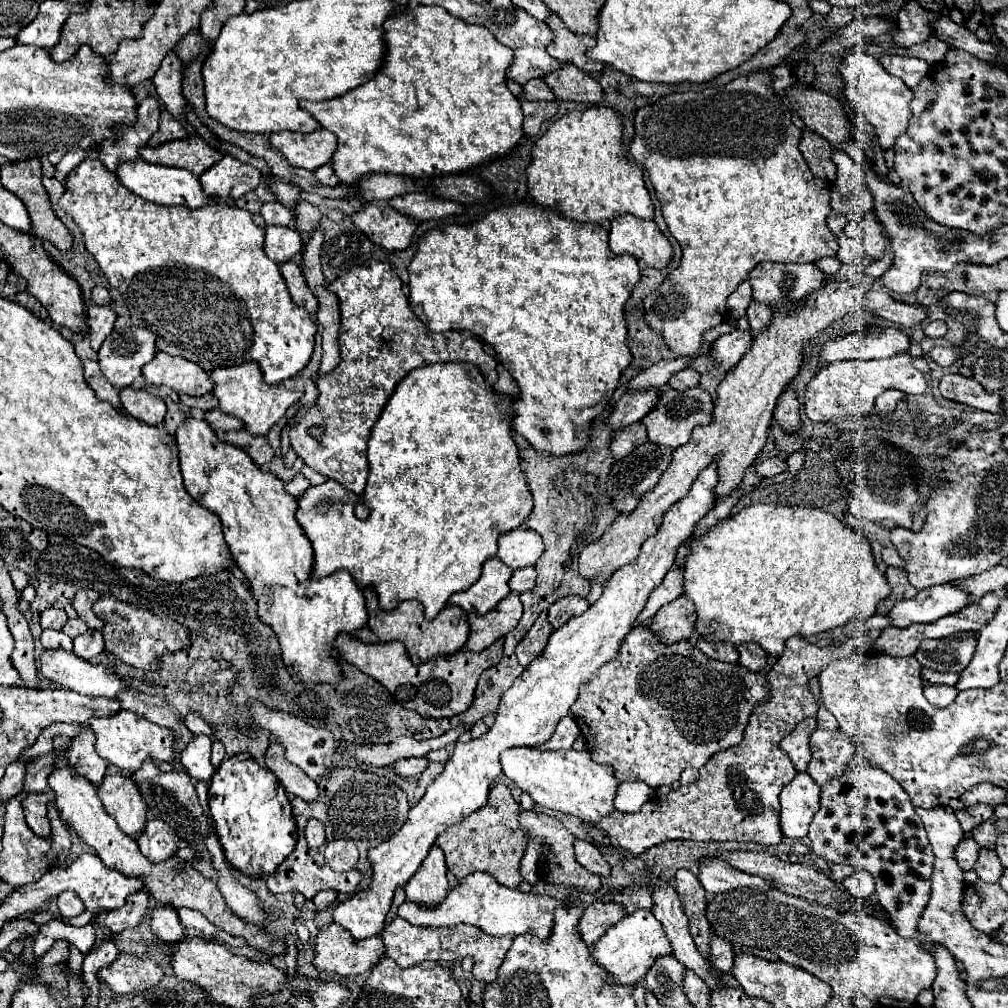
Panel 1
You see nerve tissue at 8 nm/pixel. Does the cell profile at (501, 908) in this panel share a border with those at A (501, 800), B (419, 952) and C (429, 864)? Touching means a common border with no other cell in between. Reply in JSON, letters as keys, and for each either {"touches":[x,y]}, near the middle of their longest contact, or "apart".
{"A":{"touches":[488,874]},"B":{"touches":[454,926]},"C":{"touches":[427,906]}}

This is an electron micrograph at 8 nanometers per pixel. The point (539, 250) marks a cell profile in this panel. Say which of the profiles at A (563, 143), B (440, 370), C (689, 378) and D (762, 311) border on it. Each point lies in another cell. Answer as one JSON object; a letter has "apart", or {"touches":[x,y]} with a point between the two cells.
{"A":{"touches":[563,214]},"B":{"touches":[510,415]},"C":"apart","D":"apart"}

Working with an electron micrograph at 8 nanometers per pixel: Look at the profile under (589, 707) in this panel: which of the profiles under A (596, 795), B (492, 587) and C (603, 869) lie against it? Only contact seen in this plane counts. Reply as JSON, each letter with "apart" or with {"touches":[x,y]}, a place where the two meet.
{"A":{"touches":[604,763]},"B":"apart","C":"apart"}

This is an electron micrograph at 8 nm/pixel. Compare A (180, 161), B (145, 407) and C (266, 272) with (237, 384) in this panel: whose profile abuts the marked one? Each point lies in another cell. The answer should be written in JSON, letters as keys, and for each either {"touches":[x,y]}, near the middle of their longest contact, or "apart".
{"A":"apart","B":"apart","C":{"touches":[247,362]}}

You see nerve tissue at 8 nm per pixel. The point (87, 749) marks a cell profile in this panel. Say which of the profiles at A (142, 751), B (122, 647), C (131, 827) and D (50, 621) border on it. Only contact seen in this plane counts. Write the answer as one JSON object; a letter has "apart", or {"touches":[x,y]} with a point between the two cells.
{"A":{"touches":[95,748]},"B":"apart","C":{"touches":[102,777]},"D":"apart"}

